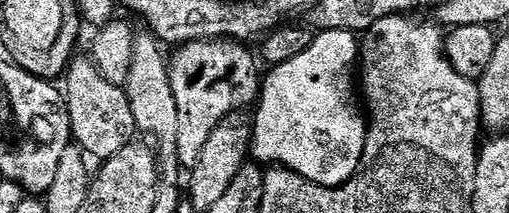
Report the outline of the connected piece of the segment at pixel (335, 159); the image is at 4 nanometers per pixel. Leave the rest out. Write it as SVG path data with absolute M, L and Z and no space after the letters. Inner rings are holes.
M330 30L317 34L310 50L298 58L275 65L262 80L252 125L251 159L264 166L289 168L322 188L339 188L351 180L360 167L366 131L357 93L352 93L357 64L357 33Z

